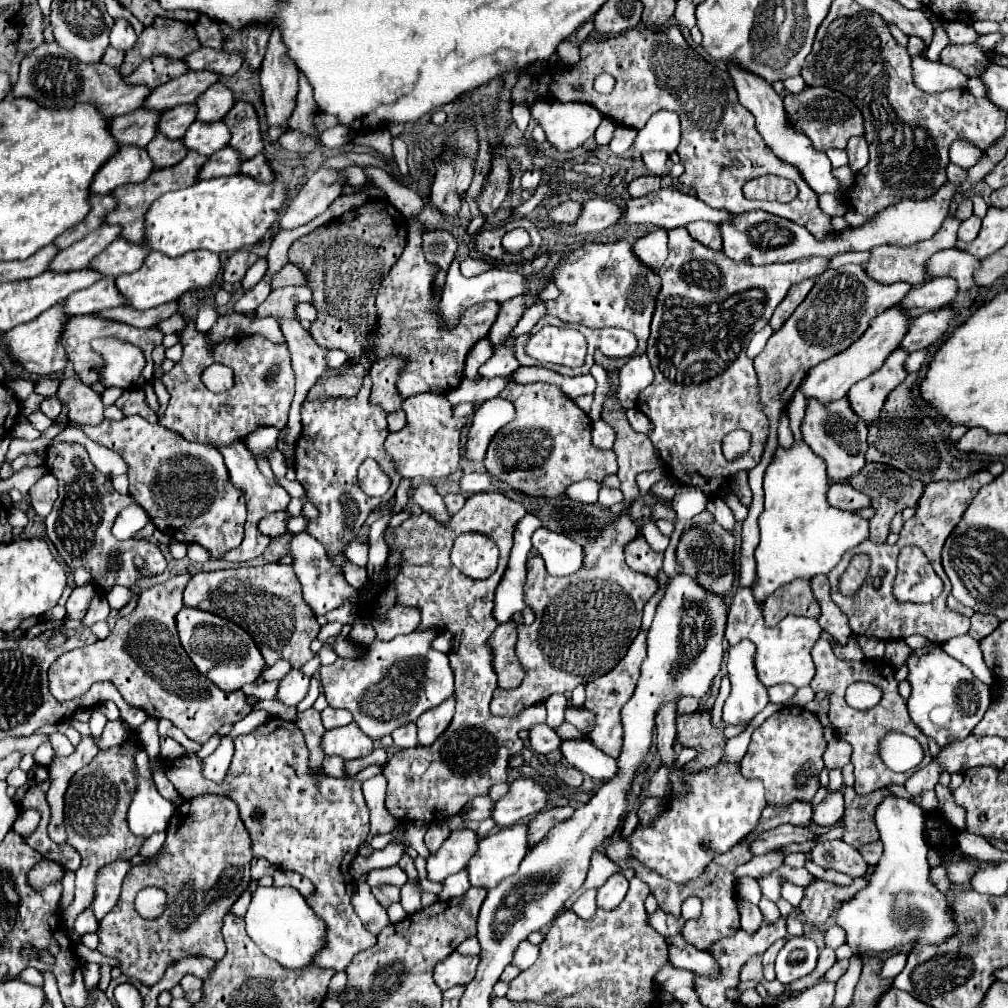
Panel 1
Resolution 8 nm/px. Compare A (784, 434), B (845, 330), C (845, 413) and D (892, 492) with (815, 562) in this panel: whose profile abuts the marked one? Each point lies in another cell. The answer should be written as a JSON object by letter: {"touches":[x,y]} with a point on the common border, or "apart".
{"A":{"touches":[786,446]},"B":{"touches":[759,515]},"C":{"touches":[819,457]},"D":{"touches":[868,529]}}

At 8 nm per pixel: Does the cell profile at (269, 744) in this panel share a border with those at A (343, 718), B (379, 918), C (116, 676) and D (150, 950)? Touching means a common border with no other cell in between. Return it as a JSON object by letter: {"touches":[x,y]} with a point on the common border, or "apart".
{"A":"apart","B":{"touches":[359,916]},"C":{"touches":[180,730]},"D":{"touches":[238,814]}}

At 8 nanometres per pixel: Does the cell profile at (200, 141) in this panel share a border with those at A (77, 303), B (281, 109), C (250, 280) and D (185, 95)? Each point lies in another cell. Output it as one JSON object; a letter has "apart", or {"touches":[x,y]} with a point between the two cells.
{"A":"apart","B":"apart","C":"apart","D":"apart"}

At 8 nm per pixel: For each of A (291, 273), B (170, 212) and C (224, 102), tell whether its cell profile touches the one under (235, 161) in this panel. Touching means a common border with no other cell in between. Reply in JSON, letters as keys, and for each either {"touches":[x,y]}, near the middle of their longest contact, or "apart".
{"A":"apart","B":{"touches":[218,177]},"C":"apart"}

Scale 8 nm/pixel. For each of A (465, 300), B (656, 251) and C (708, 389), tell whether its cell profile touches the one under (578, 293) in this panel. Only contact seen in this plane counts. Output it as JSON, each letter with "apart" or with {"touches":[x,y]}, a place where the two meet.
{"A":{"touches":[553,272]},"B":{"touches":[641,260]},"C":{"touches":[654,309]}}

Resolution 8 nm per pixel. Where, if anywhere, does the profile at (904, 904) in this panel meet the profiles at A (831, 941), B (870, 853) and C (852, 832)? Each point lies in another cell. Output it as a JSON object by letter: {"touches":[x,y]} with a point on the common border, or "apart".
{"A":{"touches":[844,930]},"B":{"touches":[882,851]},"C":{"touches":[874,813]}}

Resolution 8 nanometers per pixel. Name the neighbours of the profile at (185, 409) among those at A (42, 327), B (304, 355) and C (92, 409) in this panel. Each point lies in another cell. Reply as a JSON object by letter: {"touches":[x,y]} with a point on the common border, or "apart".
{"A":"apart","B":{"touches":[294,380]},"C":"apart"}

